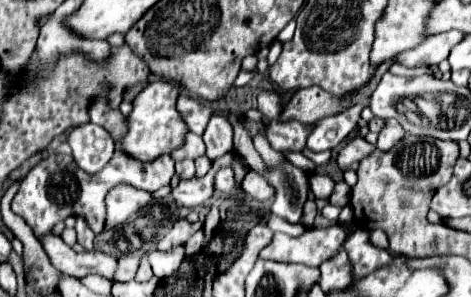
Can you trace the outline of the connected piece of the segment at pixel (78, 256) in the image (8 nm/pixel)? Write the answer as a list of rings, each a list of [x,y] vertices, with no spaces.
[[[46,235],[42,239],[42,247],[46,255],[50,257],[50,263],[66,275],[74,275],[78,279],[98,273],[102,277],[114,279],[116,269],[118,269],[118,259],[110,257],[102,251],[92,251],[92,253],[76,253],[72,247],[68,247],[58,235]]]

